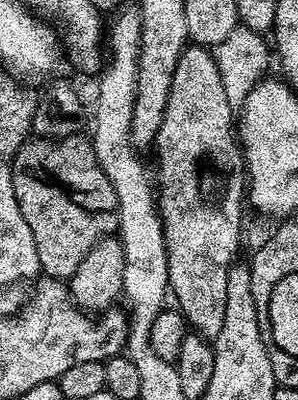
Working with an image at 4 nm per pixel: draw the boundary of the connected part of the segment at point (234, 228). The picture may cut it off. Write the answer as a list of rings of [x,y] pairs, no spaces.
[[[192,43],[180,52],[162,127],[156,132],[155,149],[160,156],[158,212],[168,252],[168,288],[171,296],[176,296],[175,308],[184,314],[185,322],[201,337],[214,339],[218,331],[222,331],[226,316],[226,279],[240,249],[240,220],[246,210],[246,170],[234,128],[234,108],[227,102],[215,60],[203,45]]]

